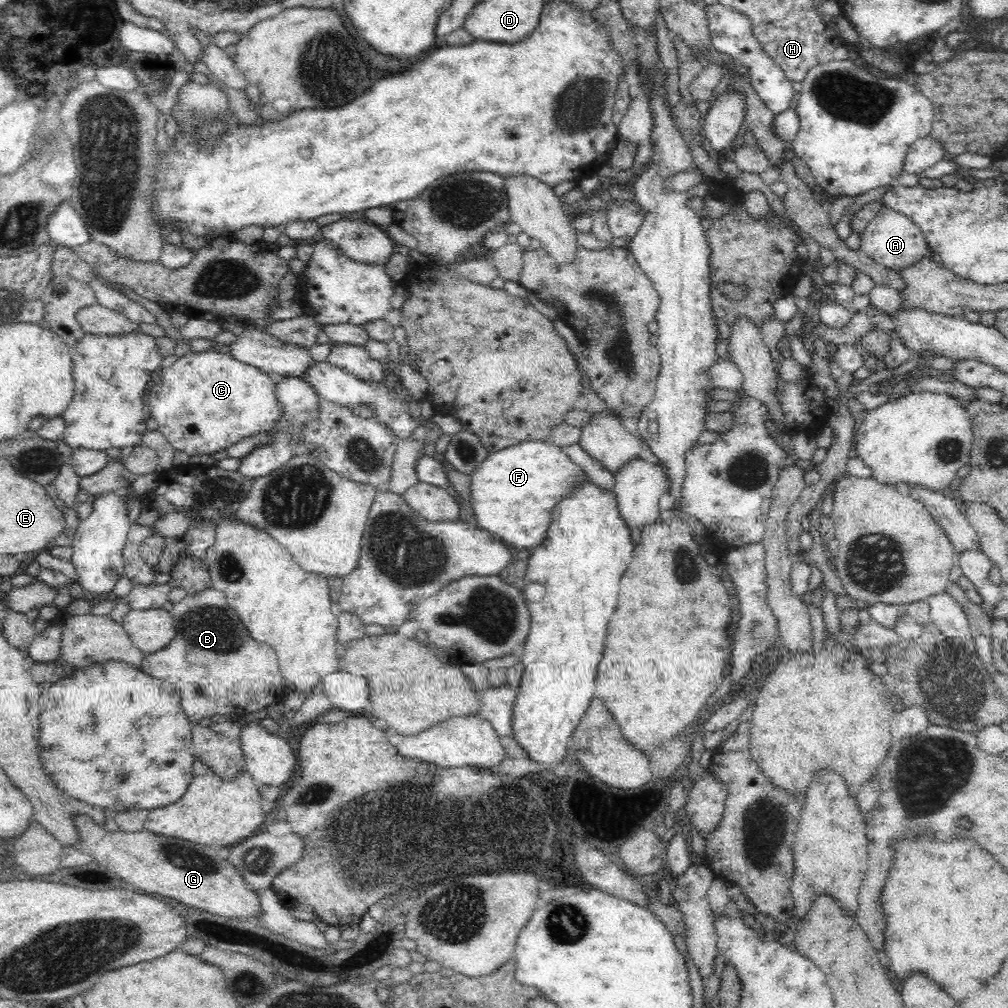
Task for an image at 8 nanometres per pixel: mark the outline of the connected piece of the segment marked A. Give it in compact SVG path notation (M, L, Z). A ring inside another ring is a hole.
M882 208L878 216L874 216L862 234L861 251L870 256L876 263L898 273L905 267L914 265L928 253L928 245L923 233L914 225L914 220L892 212L890 208Z

